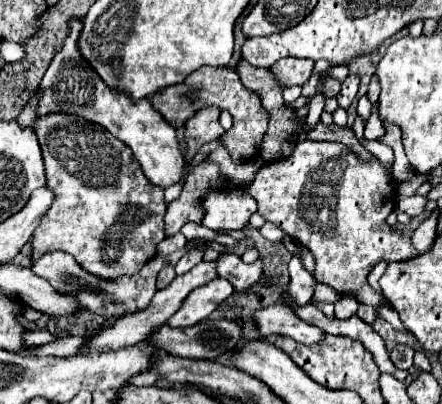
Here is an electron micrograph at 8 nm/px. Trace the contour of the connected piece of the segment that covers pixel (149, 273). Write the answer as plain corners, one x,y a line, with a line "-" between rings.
194,239
187,242
185,247
180,250
171,253
171,255
155,255
153,261
149,261
137,275
133,277
123,277
121,281
101,281
99,277
89,277
79,265
77,261
73,261
73,257
69,253
63,253
63,251
53,251
53,253
47,253
43,255
41,259
37,259
37,263
31,267
31,271
39,277
45,277
57,291
61,293
69,293
73,297
77,297
83,305
83,309
91,311
91,313
97,313
97,315
103,315
103,317
123,317
127,313
137,313
141,309
145,309
145,305
149,305
153,293
157,291
155,287
155,279
157,279
157,273
167,265
175,265
177,261
191,248
199,247
203,245
205,240

